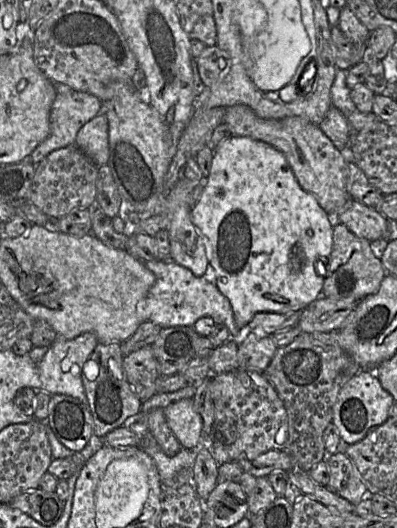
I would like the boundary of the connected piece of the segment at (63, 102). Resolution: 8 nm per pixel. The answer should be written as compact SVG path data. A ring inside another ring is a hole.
M57 86L57 96L50 110L50 133L30 155L37 165L51 152L75 144L80 128L102 111L102 102L96 96Z

